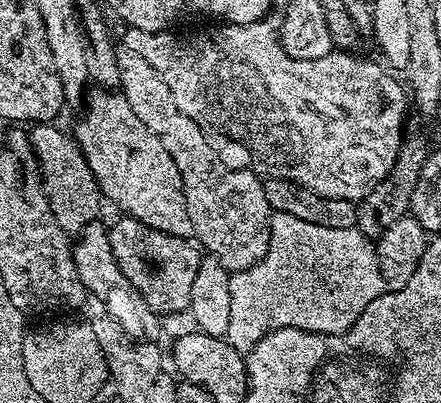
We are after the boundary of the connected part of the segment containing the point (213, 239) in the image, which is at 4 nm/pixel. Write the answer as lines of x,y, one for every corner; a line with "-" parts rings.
123,44
116,47
116,59
119,93
130,100
130,108
134,108
142,124
146,124
146,128
162,140
166,152
174,156
174,164
178,164
186,196
186,212
190,212
192,233
199,245
209,255
215,256
229,272
245,270
256,264
268,251
270,240
270,207
261,175
248,168
240,170
236,166
222,164
202,128
198,128
198,124
194,124
194,120
190,120
190,116
174,104
174,96
170,96
166,80
150,68
150,60
138,56
138,52

